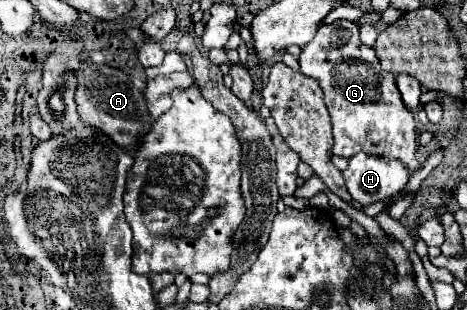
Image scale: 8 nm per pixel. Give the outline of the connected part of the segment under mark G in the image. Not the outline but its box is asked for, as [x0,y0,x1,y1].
[300,19,422,175]

